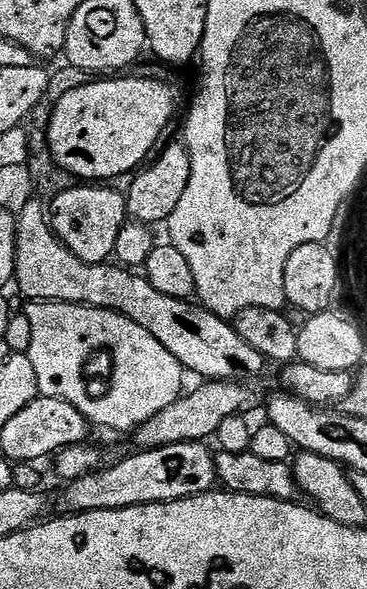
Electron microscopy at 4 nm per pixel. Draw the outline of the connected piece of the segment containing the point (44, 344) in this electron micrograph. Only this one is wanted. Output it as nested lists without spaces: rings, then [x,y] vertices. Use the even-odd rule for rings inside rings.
[[[30,302],[25,306],[27,308],[24,308],[24,314],[28,318],[28,323],[32,325],[32,346],[28,355],[32,362],[32,370],[36,370],[39,396],[72,402],[72,406],[76,406],[76,410],[80,410],[80,414],[84,414],[91,425],[98,427],[99,424],[100,427],[111,428],[114,432],[129,433],[148,418],[152,418],[152,414],[160,414],[164,406],[170,406],[183,395],[182,364],[176,358],[172,358],[172,354],[168,354],[168,350],[164,350],[164,346],[156,342],[152,334],[138,328],[136,322],[107,308],[88,308],[85,304]],[[103,350],[108,350],[114,360],[114,369],[108,377],[110,389],[103,396],[90,396],[83,375],[86,360]]]

